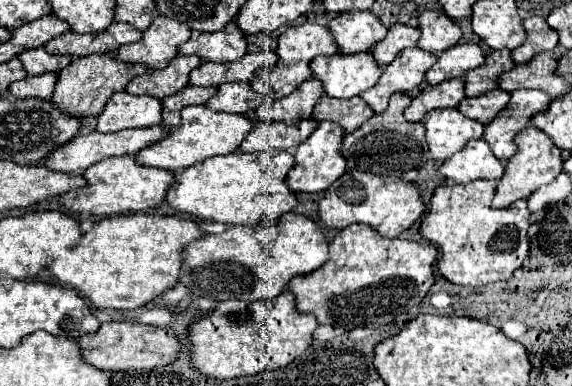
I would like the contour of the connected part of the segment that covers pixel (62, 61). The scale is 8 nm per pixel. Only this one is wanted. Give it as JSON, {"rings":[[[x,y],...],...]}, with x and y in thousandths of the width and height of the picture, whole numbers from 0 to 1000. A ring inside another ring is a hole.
{"rings":[[[77,122],[70,127],[56,127],[56,132],[42,132],[31,142],[31,153],[38,158],[42,179],[49,194],[73,194],[84,184],[108,184],[112,174],[119,174],[119,158],[126,158],[126,148],[112,148],[112,142],[87,142],[80,137]]]}

